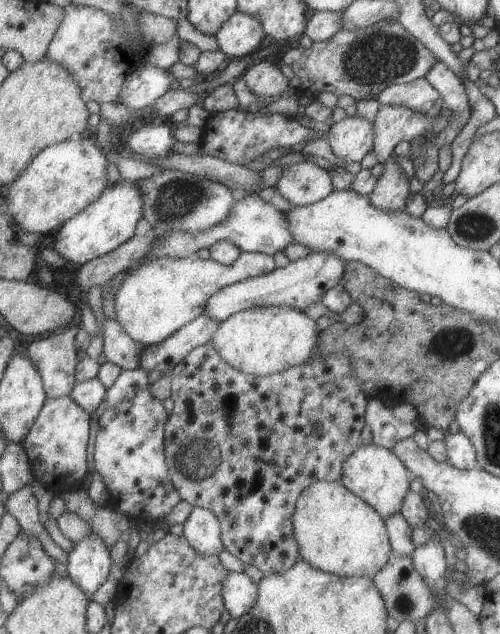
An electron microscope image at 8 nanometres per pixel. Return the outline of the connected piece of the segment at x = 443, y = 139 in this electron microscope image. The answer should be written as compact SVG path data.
M441 61L435 62L424 77L441 95L444 112L450 118L444 130L435 132L436 145L438 149L442 146L450 146L451 141L463 128L470 111L464 86L456 74Z

